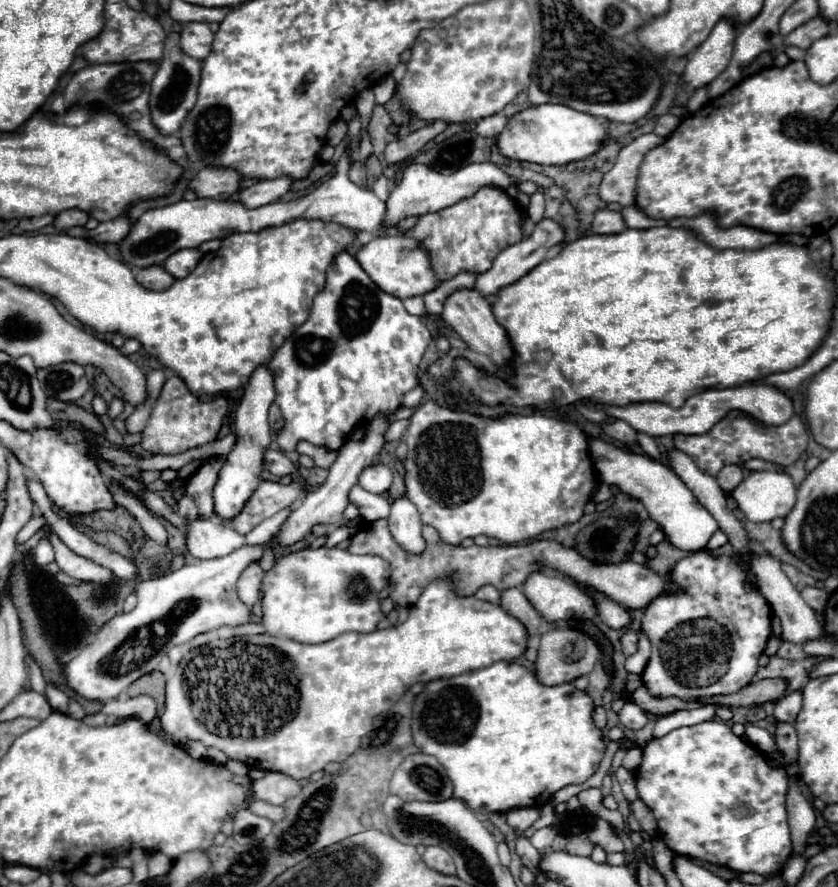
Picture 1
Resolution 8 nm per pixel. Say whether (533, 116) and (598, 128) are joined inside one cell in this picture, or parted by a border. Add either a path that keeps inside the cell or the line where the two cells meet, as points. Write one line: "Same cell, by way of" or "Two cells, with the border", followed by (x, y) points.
Same cell, by way of (566, 134)

